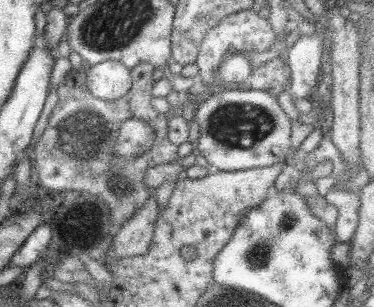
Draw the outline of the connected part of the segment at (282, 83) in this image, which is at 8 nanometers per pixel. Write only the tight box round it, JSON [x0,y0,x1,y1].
[240,57,291,97]

